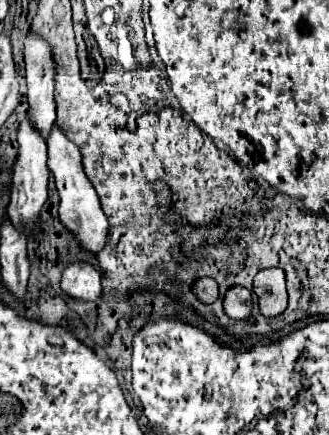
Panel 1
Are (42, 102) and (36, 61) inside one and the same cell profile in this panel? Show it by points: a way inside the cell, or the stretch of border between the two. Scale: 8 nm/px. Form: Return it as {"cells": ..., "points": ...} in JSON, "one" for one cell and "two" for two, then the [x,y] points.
{"cells":"one","points":[[40,89]]}

